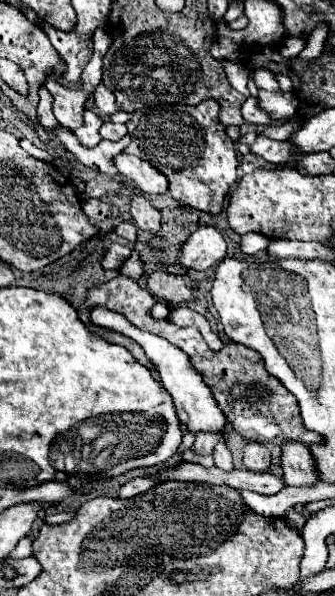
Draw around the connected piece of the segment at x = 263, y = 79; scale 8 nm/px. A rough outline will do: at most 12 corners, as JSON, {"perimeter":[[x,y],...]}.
{"perimeter":[[271,71],[254,73],[258,89],[276,92],[279,84]]}

